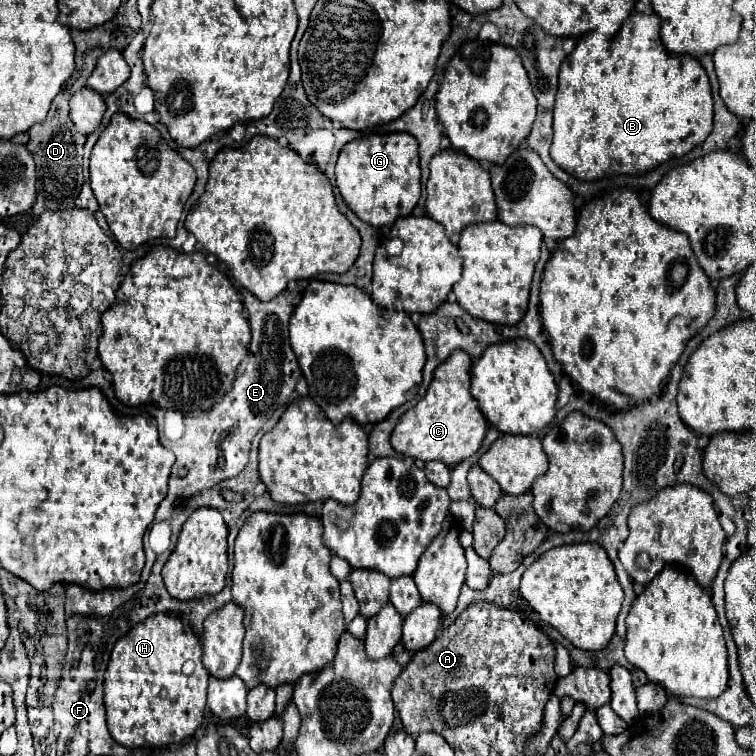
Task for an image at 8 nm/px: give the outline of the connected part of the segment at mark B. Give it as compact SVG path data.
M634 4L634 10L632 10L632 12L630 12L630 14L628 14L628 16L626 16L626 18L624 18L624 26L622 26L622 28L620 28L620 30L618 30L618 32L616 32L616 34L610 34L610 32L608 32L608 28L602 28L602 30L590 30L590 32L588 32L588 34L584 34L584 36L580 36L580 40L578 40L578 42L576 42L576 48L574 48L574 50L572 50L572 54L568 54L568 56L566 56L566 60L564 60L564 62L562 62L562 68L560 68L560 84L558 84L558 94L556 94L556 104L554 104L554 142L552 142L552 148L550 148L550 156L552 156L552 158L554 158L554 162L556 162L556 164L558 164L558 166L562 166L562 168L566 168L566 170L570 170L570 174L576 174L576 178L580 178L580 180L596 180L596 178L602 178L602 176L608 176L608 174L640 174L640 172L648 172L648 170L652 170L652 168L656 168L656 166L658 166L658 164L662 164L662 162L666 162L666 160L670 160L670 158L678 158L678 156L684 156L684 154L686 154L686 152L688 152L688 150L692 150L692 148L694 148L694 146L698 146L698 144L700 144L700 142L702 142L702 140L704 140L704 138L706 138L706 136L708 136L708 134L710 134L710 132L712 132L712 114L714 114L714 108L712 108L712 92L710 92L710 80L708 80L708 74L706 74L706 70L704 70L704 68L702 68L702 66L700 66L700 62L698 62L698 60L694 60L694 58L692 58L692 56L688 56L688 54L668 54L668 50L666 50L666 48L664 48L664 44L662 44L662 42L660 42L660 22L662 22L662 20L660 20L660 18L658 18L658 16L656 16L656 14L638 14L638 12L636 12L636 11L635 11L635 4Z

